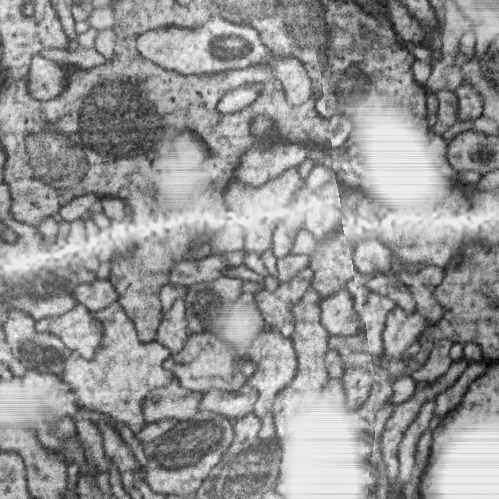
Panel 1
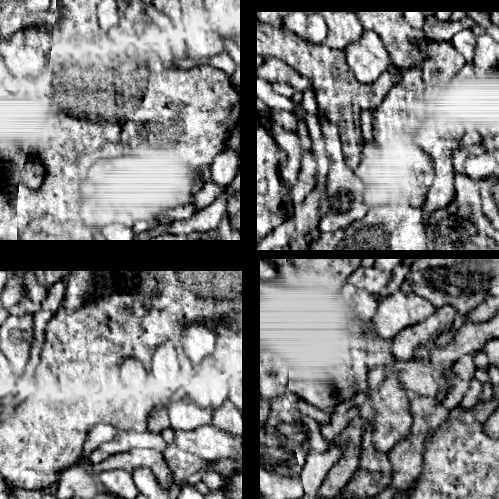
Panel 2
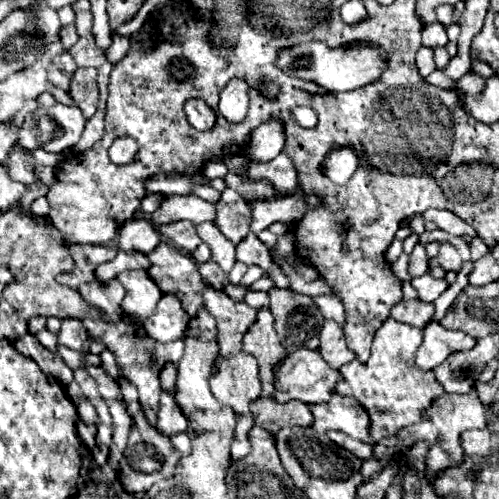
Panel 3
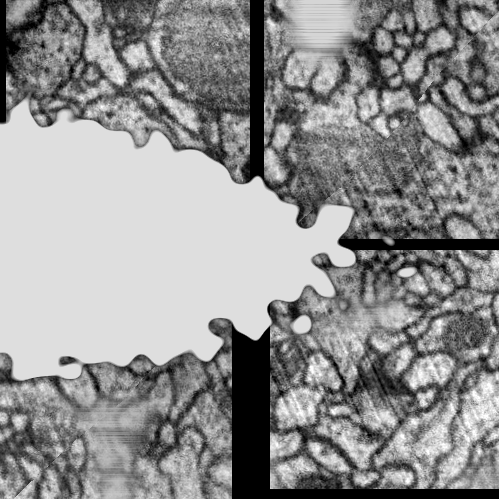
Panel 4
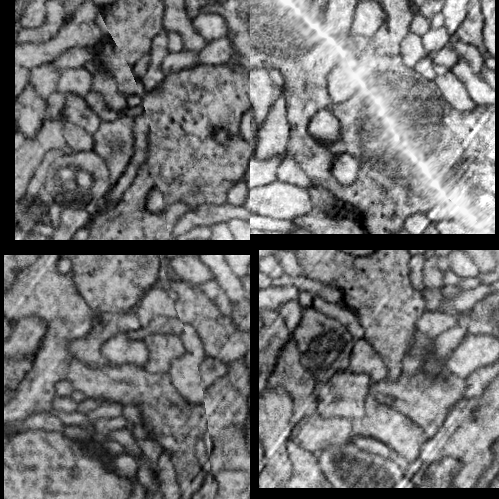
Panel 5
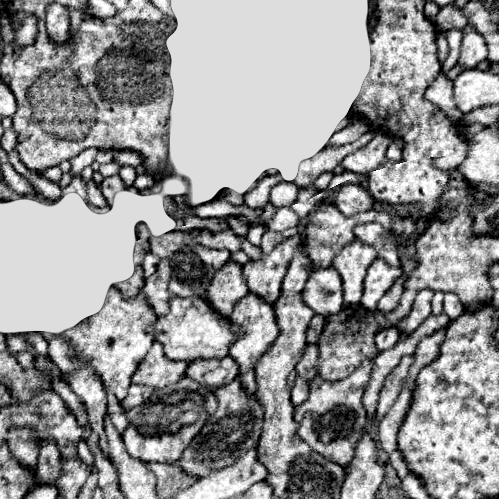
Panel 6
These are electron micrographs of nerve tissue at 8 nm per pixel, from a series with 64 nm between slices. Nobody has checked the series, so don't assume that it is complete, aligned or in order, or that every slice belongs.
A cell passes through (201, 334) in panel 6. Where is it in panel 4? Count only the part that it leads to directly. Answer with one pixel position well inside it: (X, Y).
(298, 410)

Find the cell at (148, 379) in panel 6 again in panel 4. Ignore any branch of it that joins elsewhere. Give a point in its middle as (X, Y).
(358, 446)

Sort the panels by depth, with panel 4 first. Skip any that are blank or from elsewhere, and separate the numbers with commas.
4, 5, 2, 3, 1, 6

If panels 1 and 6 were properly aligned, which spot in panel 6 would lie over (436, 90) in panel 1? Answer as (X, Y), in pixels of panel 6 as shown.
(445, 26)

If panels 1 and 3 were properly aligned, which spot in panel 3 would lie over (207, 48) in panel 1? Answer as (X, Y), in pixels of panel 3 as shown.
(324, 63)

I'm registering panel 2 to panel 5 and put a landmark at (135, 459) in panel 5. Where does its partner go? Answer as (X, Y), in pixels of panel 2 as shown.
(304, 130)

